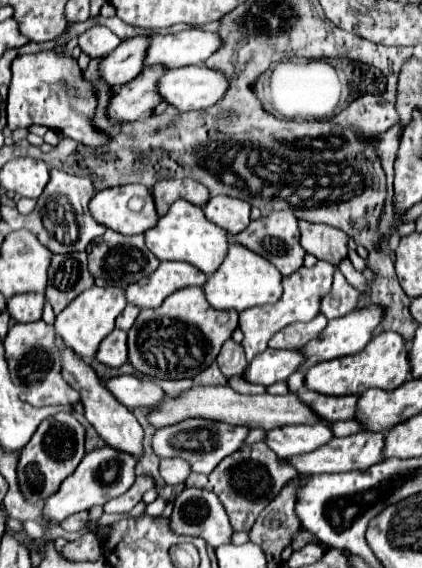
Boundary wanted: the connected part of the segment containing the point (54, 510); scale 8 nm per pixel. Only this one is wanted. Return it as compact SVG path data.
M104 447L104 449L94 449L90 453L84 455L82 463L78 465L78 469L60 485L60 489L50 495L42 507L42 519L44 521L52 521L52 523L62 523L66 517L80 513L80 511L88 511L96 505L104 505L106 501L126 493L136 475L134 475L134 467L136 467L136 459L130 457L128 453L118 453L116 449Z

